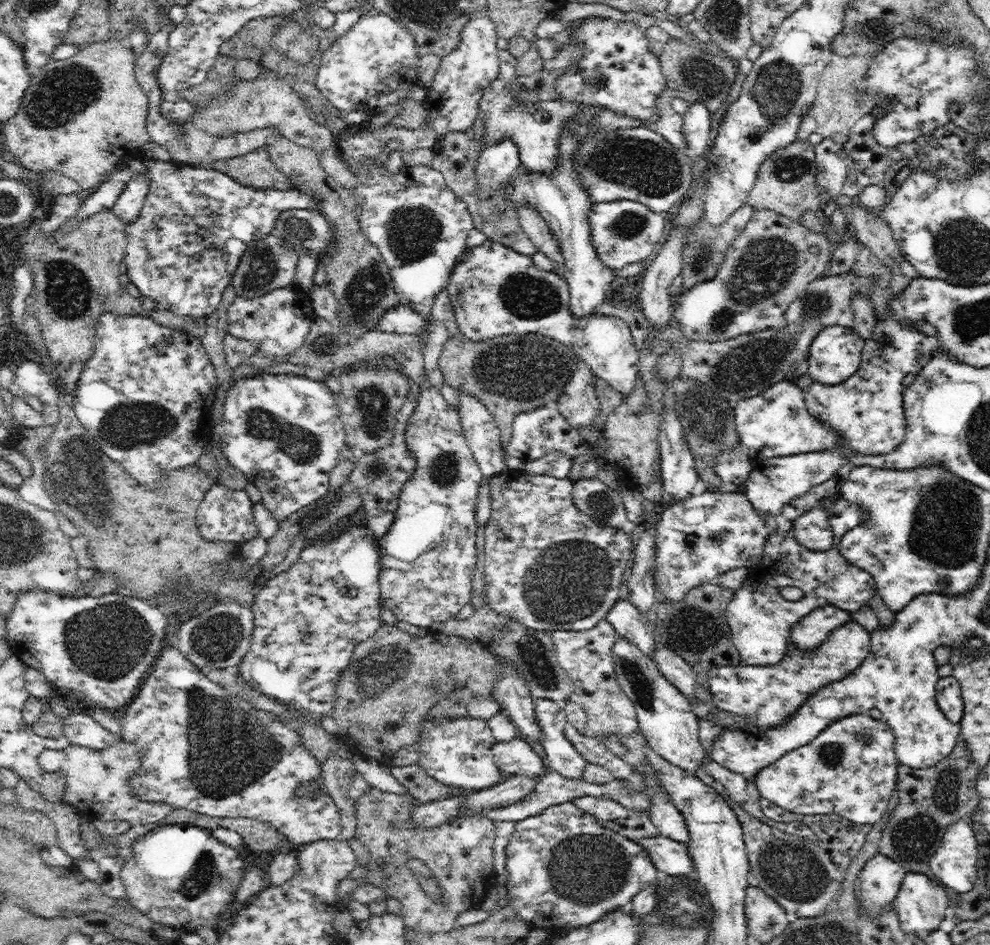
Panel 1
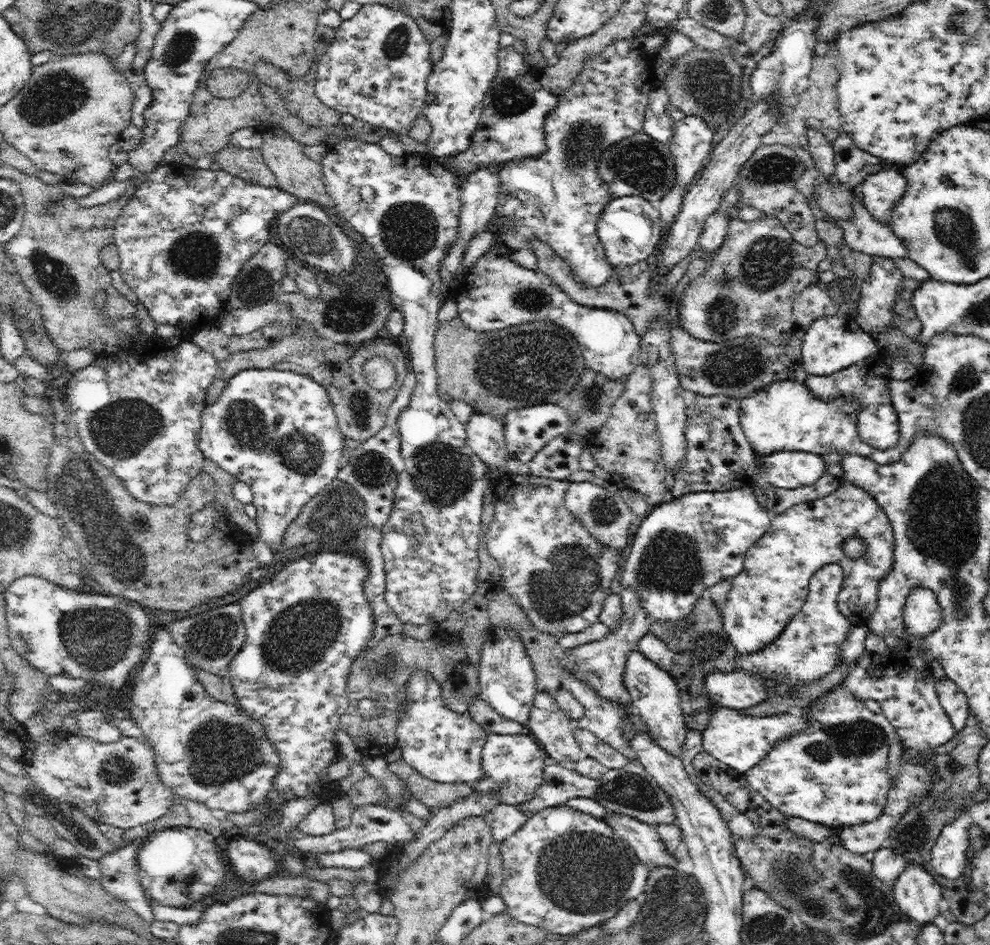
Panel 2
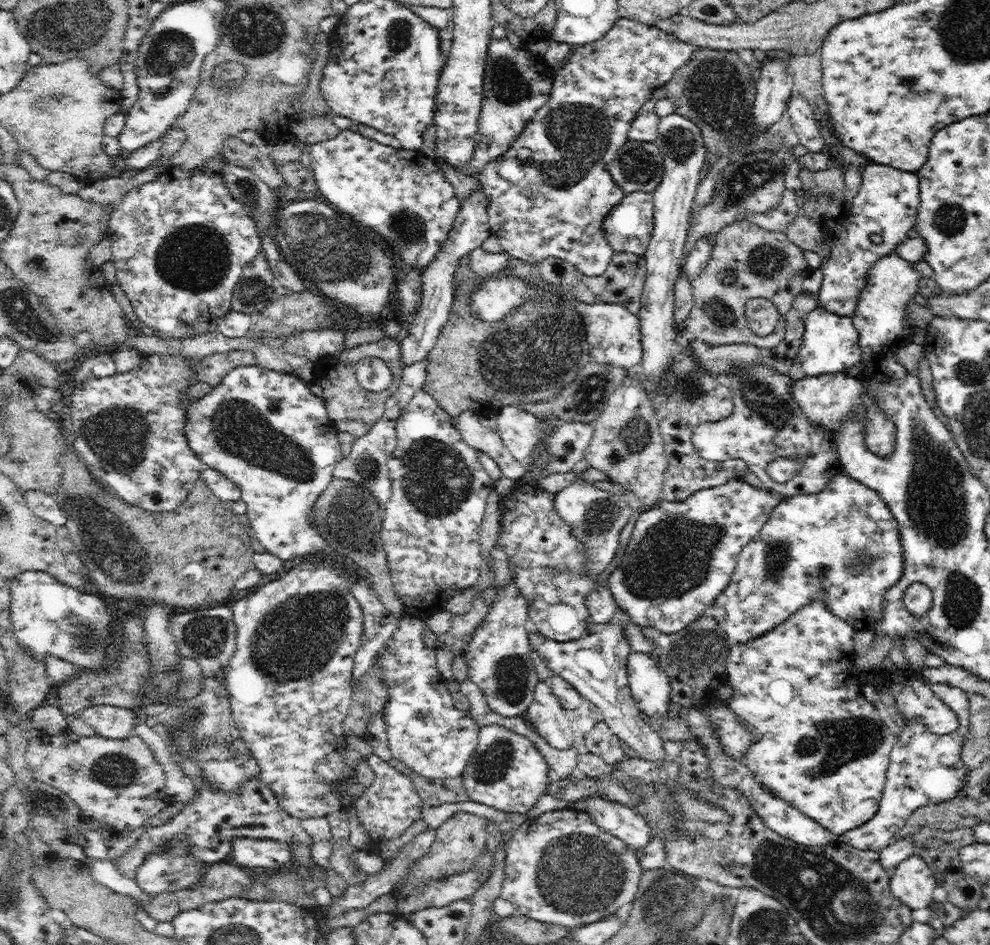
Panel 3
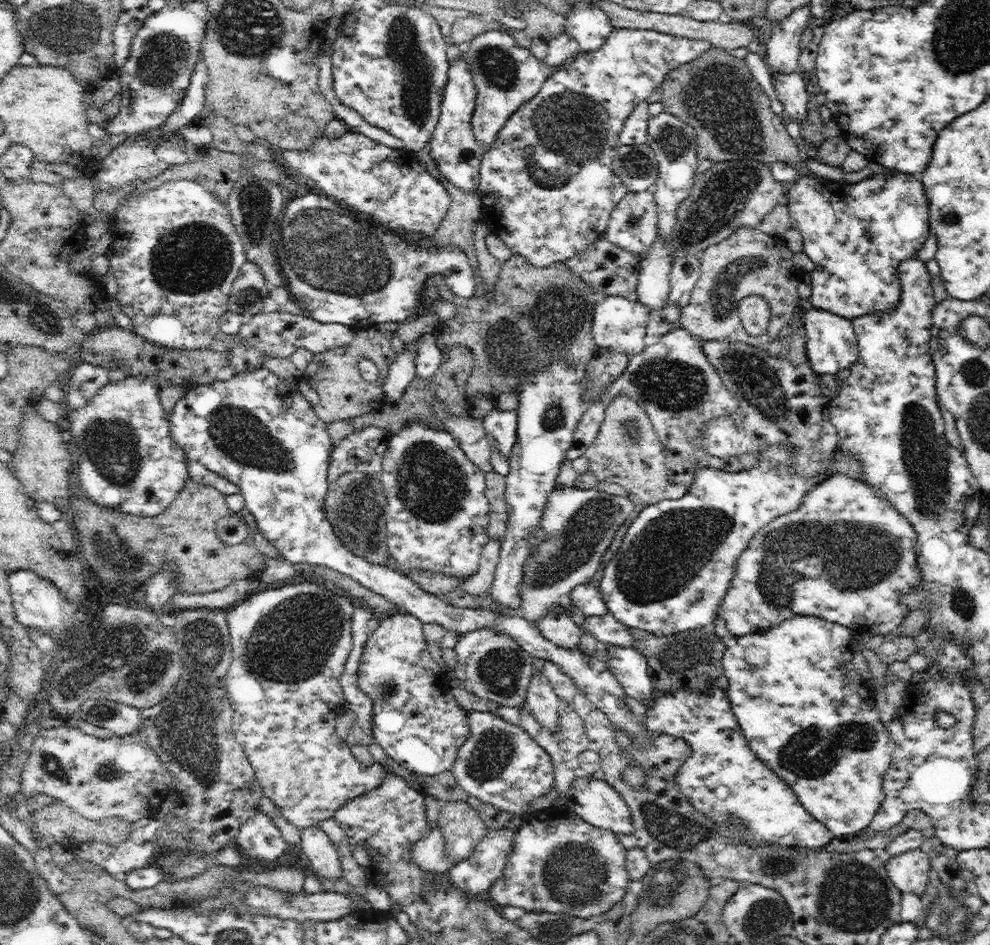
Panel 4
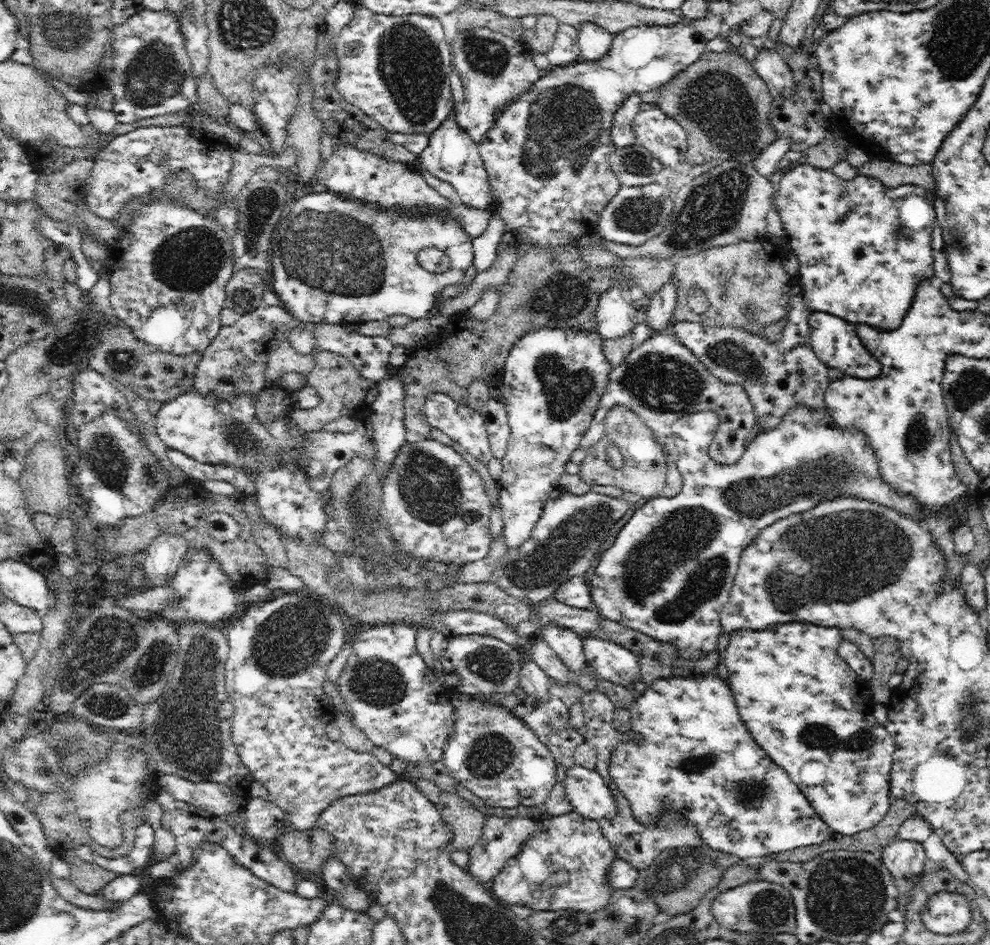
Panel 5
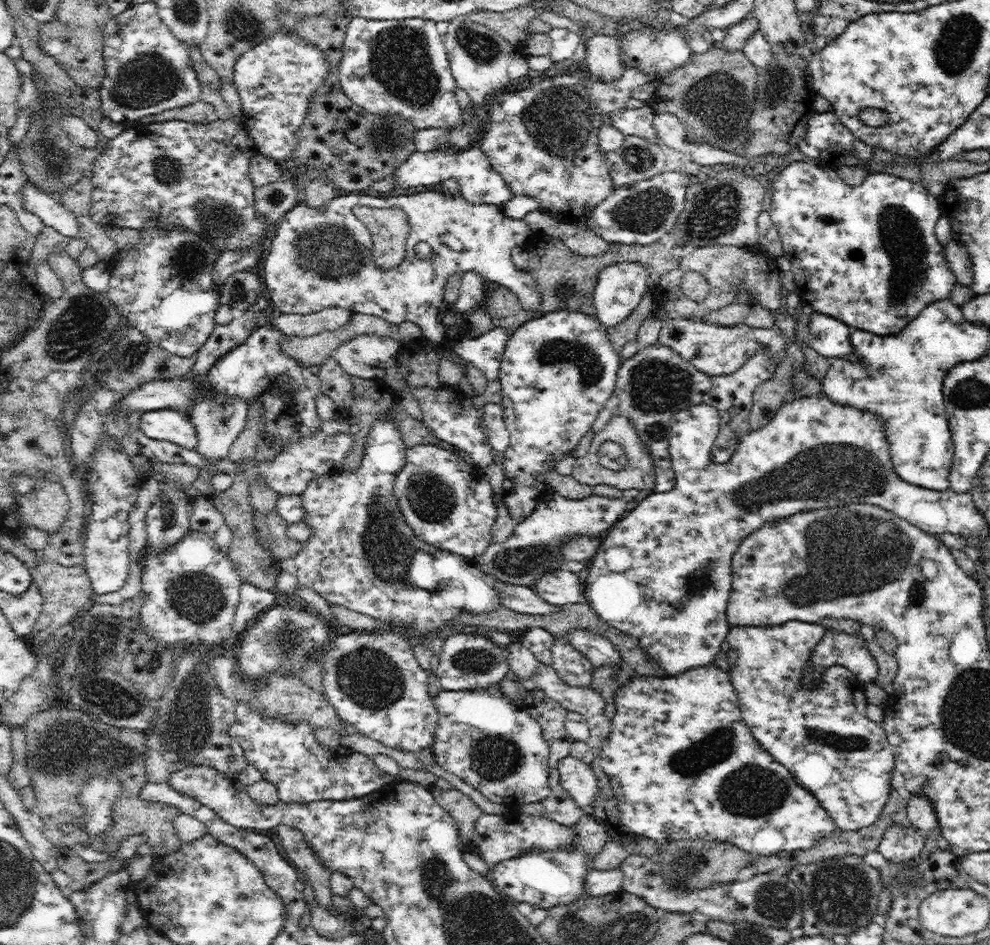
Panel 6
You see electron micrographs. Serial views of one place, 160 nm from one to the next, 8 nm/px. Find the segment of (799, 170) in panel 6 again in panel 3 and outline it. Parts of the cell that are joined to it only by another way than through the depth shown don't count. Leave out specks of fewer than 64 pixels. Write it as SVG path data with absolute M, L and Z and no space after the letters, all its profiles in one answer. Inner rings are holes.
M870 162L864 166L862 184L858 194L850 200L850 206L818 196L813 198L804 191L803 206L799 213L810 217L820 225L824 239L830 243L830 256L822 258L819 268L824 281L819 290L818 304L840 316L851 317L856 310L858 297L868 282L872 265L887 254L892 254L897 246L905 241L915 230L918 207L920 206L920 187L917 173L894 168L890 165ZM872 234L880 234L882 242L875 244Z

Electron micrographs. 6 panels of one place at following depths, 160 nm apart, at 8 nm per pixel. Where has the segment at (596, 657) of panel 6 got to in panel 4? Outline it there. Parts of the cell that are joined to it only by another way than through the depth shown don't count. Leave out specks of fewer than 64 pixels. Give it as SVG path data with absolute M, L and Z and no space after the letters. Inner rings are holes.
M608 645L606 651L606 665L627 696L651 705L657 690L646 657L636 647Z

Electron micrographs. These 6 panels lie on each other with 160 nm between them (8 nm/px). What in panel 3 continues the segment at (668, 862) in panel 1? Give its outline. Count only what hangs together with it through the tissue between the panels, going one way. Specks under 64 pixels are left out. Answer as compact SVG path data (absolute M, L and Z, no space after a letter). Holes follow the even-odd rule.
M588 796L582 800L585 800L584 810L590 819L604 832L622 839L626 845L644 848L653 837L642 814L630 806L599 796Z

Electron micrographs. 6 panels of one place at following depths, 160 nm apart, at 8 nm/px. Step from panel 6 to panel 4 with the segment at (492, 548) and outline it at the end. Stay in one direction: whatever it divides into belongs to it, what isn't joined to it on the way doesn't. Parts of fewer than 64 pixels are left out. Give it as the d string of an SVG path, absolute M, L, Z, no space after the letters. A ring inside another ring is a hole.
M566 487L552 491L540 522L545 540L522 566L524 576L520 584L519 615L537 626L548 612L565 610L571 614L574 623L582 627L585 624L584 615L573 604L570 592L574 586L588 584L596 576L600 560L610 547L616 530L624 524L634 508L635 504L628 497L620 498L596 489Z

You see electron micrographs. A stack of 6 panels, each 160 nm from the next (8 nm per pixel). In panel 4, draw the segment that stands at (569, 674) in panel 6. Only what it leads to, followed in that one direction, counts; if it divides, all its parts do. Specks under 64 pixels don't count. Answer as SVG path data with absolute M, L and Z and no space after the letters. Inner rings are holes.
M565 610L548 612L537 624L542 636L562 648L578 649L583 634L575 623L571 614Z

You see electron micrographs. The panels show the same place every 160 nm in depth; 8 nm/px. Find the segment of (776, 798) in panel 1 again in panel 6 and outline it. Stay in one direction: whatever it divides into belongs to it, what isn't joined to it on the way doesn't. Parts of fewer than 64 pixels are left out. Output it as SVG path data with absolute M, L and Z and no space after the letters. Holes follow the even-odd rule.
M789 621L782 625L767 625L767 626L734 626L730 628L727 634L727 641L729 642L729 651L727 652L727 660L729 661L729 677L731 683L736 689L739 698L739 707L741 710L742 720L754 738L769 752L774 758L774 761L783 764L796 778L800 785L804 786L806 790L810 790L814 796L819 800L821 807L826 809L830 818L835 822L835 826L840 830L860 830L861 828L872 826L878 820L878 816L882 812L882 808L886 804L891 793L892 770L895 765L895 756L887 739L885 729L881 723L872 721L866 715L866 695L864 695L864 683L858 680L858 677L850 669L845 666L834 665L829 669L824 669L819 681L815 687L806 687L802 683L802 676L804 670L808 666L810 654L812 650L818 646L820 638L824 636L827 628L820 623Z

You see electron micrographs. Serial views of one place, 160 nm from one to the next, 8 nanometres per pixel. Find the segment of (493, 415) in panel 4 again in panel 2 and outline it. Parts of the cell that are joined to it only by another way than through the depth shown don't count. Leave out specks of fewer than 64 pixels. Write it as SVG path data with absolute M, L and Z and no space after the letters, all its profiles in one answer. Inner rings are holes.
M554 403L508 410L503 426L508 452L512 457L521 460L523 463L530 462L536 456L536 452L544 448L552 438L573 430L566 409L562 409L562 407Z

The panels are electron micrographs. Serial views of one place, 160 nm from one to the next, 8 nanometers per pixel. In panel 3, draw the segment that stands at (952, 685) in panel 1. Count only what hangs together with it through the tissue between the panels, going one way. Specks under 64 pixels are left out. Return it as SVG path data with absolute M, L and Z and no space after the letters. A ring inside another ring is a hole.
M932 683L930 689L934 696L958 715L959 727L953 733L942 735L930 732L921 722L906 722L902 732L895 737L890 752L885 786L876 814L862 826L841 834L838 840L844 844L858 850L880 850L893 841L894 834L906 824L914 810L949 801L962 790L968 772L968 768L962 763L961 752L966 733L969 731L969 694L946 683Z

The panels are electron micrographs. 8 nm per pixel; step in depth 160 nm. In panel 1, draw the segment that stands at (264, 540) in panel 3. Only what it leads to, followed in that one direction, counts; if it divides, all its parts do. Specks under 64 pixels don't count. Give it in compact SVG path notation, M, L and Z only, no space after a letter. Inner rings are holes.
M260 373L234 381L227 392L223 419L217 425L212 424L209 442L211 446L221 446L230 464L260 490L261 504L280 524L296 510L323 498L330 490L331 470L338 464L340 451L346 446L346 431L338 403L324 380L316 381L305 375Z

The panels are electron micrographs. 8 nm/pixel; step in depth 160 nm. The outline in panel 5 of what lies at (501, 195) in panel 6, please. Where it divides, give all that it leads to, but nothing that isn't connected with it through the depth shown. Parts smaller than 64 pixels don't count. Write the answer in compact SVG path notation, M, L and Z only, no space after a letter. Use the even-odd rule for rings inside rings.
M454 108L454 111L449 114L449 117L432 132L428 147L418 155L418 157L420 157L420 168L417 168L416 166L416 169L418 169L418 171L424 169L424 171L430 172L432 176L436 176L436 178L444 180L444 182L449 182L455 188L455 191L464 204L472 208L492 209L493 198L489 178L479 153L479 144L474 142L467 132L458 125L458 121L456 121L457 109L458 108Z

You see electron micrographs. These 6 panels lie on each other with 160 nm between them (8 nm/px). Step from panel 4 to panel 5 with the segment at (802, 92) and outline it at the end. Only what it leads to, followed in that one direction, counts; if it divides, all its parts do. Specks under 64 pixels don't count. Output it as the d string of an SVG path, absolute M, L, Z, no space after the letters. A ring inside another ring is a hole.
M759 50L754 58L755 72L782 96L794 94L795 81L792 70L774 50Z

